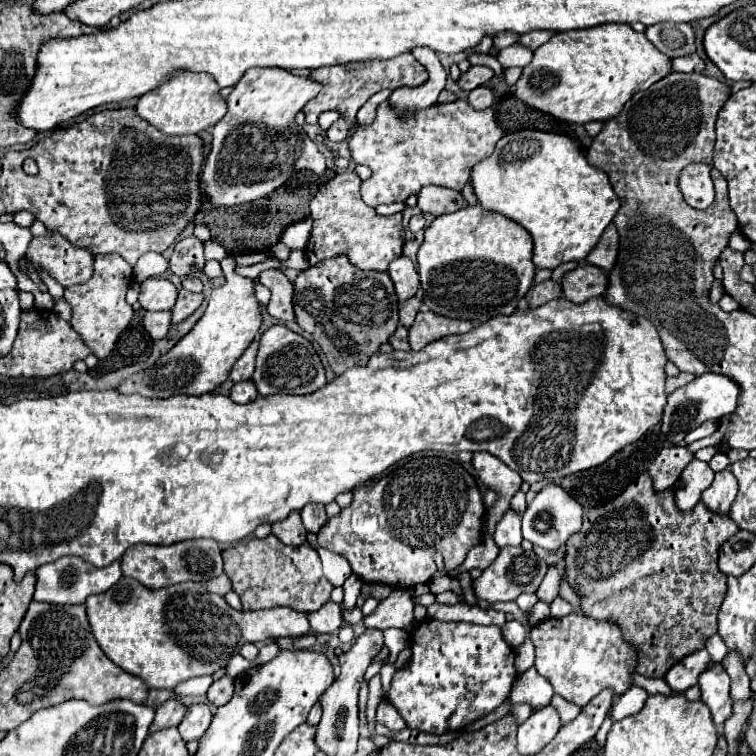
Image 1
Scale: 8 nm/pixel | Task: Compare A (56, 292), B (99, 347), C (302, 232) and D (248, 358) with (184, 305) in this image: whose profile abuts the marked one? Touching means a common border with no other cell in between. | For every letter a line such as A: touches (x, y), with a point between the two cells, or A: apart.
A: apart
B: apart
C: apart
D: apart

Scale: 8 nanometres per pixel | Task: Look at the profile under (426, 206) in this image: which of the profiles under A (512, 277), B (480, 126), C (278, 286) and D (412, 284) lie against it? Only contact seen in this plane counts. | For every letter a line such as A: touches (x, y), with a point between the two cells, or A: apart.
A: touches (451, 212)
B: touches (440, 186)
C: apart
D: apart

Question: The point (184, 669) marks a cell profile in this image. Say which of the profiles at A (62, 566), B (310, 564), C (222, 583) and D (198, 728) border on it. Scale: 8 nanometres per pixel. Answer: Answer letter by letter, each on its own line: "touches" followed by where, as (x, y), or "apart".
A: touches (102, 592)
B: touches (276, 607)
C: touches (212, 592)
D: apart

